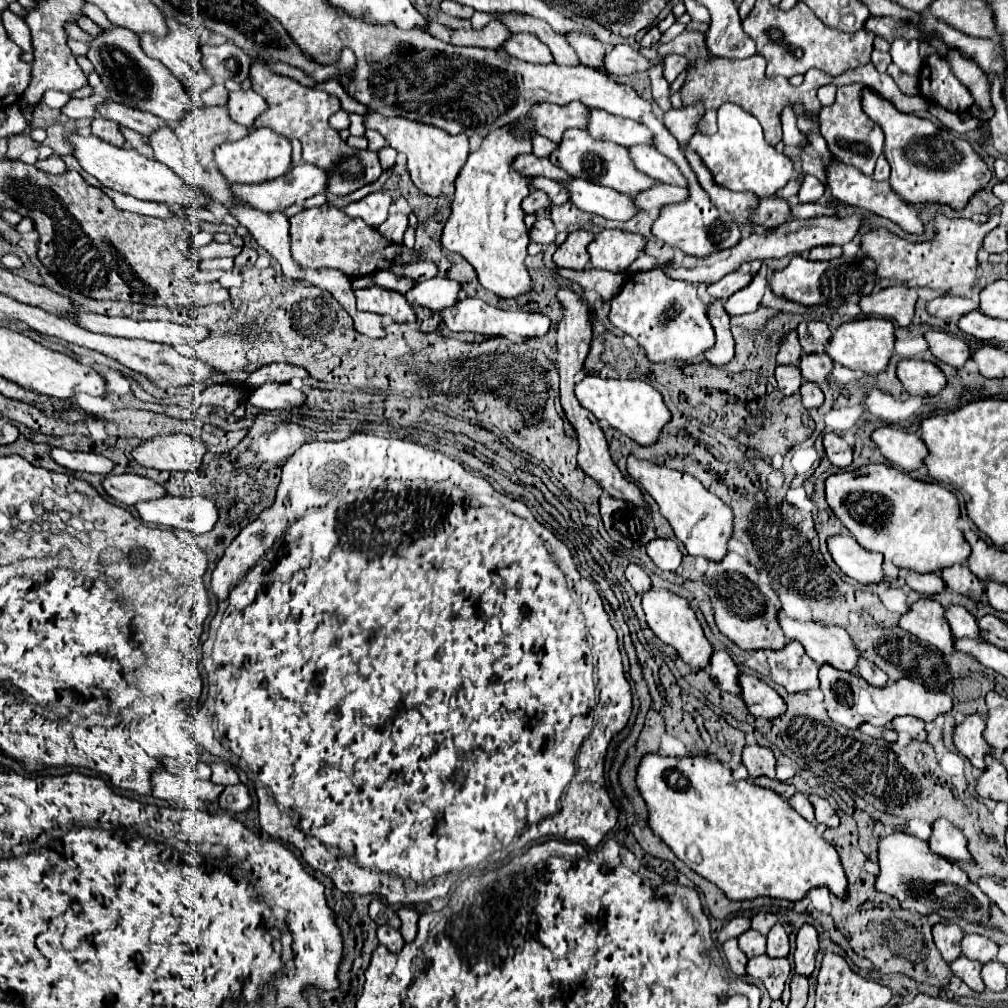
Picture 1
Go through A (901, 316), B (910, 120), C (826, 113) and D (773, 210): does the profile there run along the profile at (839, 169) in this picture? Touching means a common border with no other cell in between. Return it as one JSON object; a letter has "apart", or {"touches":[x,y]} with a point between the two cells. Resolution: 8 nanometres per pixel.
{"A":"apart","B":{"touches":[896,193]},"C":{"touches":[853,167]},"D":"apart"}

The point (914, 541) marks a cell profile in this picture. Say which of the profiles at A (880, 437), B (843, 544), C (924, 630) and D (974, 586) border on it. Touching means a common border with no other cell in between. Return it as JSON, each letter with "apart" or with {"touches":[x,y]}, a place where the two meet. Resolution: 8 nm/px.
{"A":{"touches":[899,468]},"B":{"touches":[867,549]},"C":"apart","D":{"touches":[952,566]}}

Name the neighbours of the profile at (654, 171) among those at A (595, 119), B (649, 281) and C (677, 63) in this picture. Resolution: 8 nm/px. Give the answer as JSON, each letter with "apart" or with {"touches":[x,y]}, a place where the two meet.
{"A":{"touches":[639,143]},"B":"apart","C":"apart"}

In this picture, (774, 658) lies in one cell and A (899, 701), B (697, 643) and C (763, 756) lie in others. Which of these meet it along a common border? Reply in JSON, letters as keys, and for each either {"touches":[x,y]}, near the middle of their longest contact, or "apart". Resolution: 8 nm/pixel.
{"A":{"touches":[818,676]},"B":"apart","C":"apart"}

